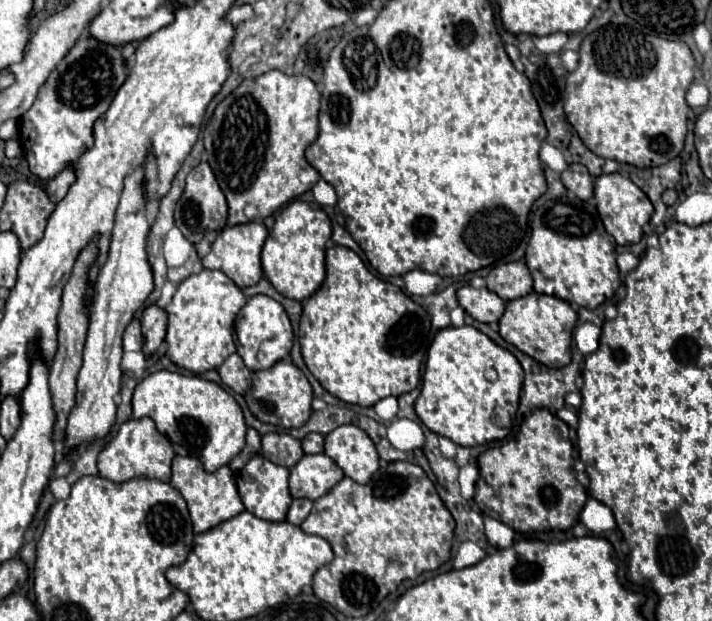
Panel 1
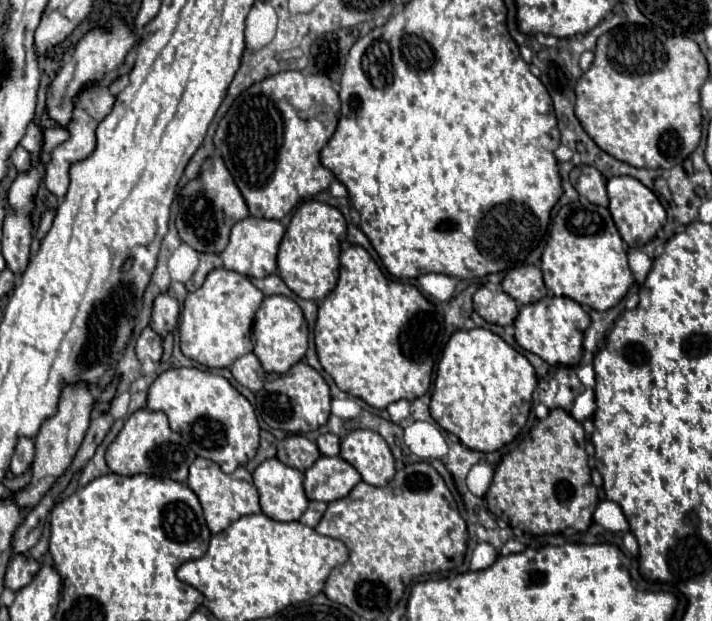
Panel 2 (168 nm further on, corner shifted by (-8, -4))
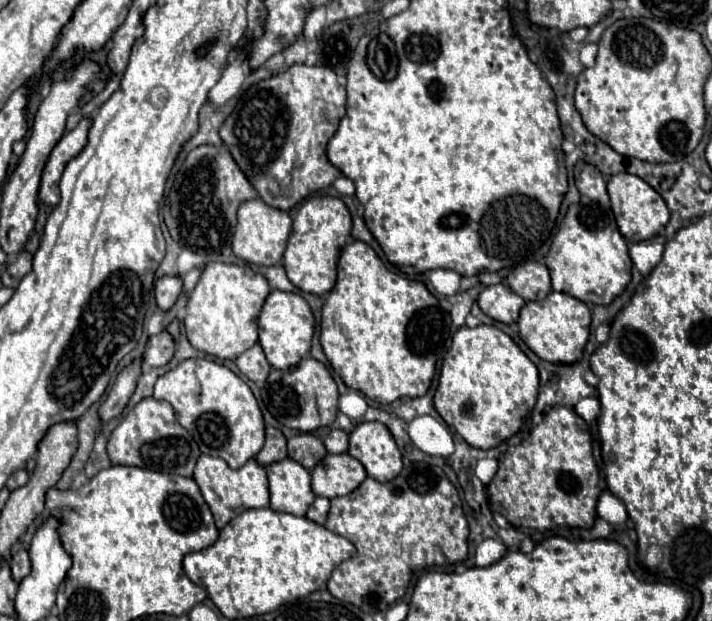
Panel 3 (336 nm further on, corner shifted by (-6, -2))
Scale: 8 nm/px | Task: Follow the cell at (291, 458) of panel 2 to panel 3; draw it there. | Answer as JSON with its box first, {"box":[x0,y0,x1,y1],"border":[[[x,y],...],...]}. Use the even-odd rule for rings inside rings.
{"box":[288,434,328,470],"border":[[[296,434],[288,440],[288,456],[312,470],[328,454],[324,442],[314,434]]]}

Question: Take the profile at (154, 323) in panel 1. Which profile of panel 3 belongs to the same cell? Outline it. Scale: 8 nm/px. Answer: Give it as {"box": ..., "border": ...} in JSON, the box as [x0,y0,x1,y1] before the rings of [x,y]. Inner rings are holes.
{"box":[154,276,182,312],"border":[[[178,276],[158,278],[156,286],[154,286],[154,292],[156,292],[158,306],[166,312],[166,310],[170,310],[174,306],[176,298],[180,296],[180,292],[182,292],[182,280]]]}

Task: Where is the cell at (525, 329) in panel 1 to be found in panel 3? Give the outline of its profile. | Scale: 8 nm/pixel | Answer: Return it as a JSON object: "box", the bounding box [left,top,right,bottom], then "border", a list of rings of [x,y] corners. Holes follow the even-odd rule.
{"box":[518,292,590,364],"border":[[[550,292],[544,302],[526,302],[518,318],[518,328],[520,338],[542,360],[572,364],[582,358],[584,346],[590,336],[590,308],[584,302],[572,298],[570,294]]]}

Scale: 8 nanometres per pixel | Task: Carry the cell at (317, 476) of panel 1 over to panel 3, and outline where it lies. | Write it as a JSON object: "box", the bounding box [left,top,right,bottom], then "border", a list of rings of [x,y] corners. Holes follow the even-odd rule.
{"box":[312,454,366,498],"border":[[[328,454],[312,470],[312,490],[324,498],[346,496],[356,490],[366,476],[364,466],[350,454]]]}

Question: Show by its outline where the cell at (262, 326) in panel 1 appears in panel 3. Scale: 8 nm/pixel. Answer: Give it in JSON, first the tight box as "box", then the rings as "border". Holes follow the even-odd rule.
{"box":[258,290,314,370],"border":[[[272,290],[258,318],[258,332],[260,332],[258,342],[262,344],[270,366],[276,370],[288,370],[296,366],[296,362],[300,362],[310,352],[314,336],[314,314],[308,302],[300,294]]]}

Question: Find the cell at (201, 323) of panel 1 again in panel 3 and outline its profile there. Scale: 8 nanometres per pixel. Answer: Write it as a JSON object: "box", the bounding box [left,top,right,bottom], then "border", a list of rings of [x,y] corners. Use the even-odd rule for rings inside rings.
{"box":[184,262,270,360],"border":[[[210,262],[186,304],[184,328],[190,344],[210,356],[234,360],[258,342],[258,314],[270,294],[268,280],[250,266]]]}

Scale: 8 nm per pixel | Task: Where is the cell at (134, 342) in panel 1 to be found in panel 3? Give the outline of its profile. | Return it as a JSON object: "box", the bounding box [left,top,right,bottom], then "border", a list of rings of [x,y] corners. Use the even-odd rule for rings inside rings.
{"box":[144,330,176,366],"border":[[[164,330],[148,340],[148,346],[144,352],[144,362],[148,366],[166,366],[172,360],[174,352],[176,352],[176,342],[174,342],[172,334],[168,334]]]}

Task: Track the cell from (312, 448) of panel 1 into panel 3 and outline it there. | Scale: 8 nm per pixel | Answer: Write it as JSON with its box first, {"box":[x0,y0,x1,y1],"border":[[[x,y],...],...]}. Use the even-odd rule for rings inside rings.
{"box":[324,430,348,454],"border":[[[332,430],[324,438],[324,444],[330,454],[344,454],[348,450],[348,434],[344,430]]]}

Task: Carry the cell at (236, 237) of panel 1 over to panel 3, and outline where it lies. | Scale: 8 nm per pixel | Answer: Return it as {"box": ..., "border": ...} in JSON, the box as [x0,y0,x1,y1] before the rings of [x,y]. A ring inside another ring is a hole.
{"box":[232,198,292,266],"border":[[[260,198],[248,200],[238,210],[238,226],[236,226],[236,234],[232,240],[232,250],[244,262],[250,262],[256,266],[280,264],[286,244],[288,244],[290,230],[292,230],[292,218],[288,212],[272,208],[266,202],[262,202]]]}

